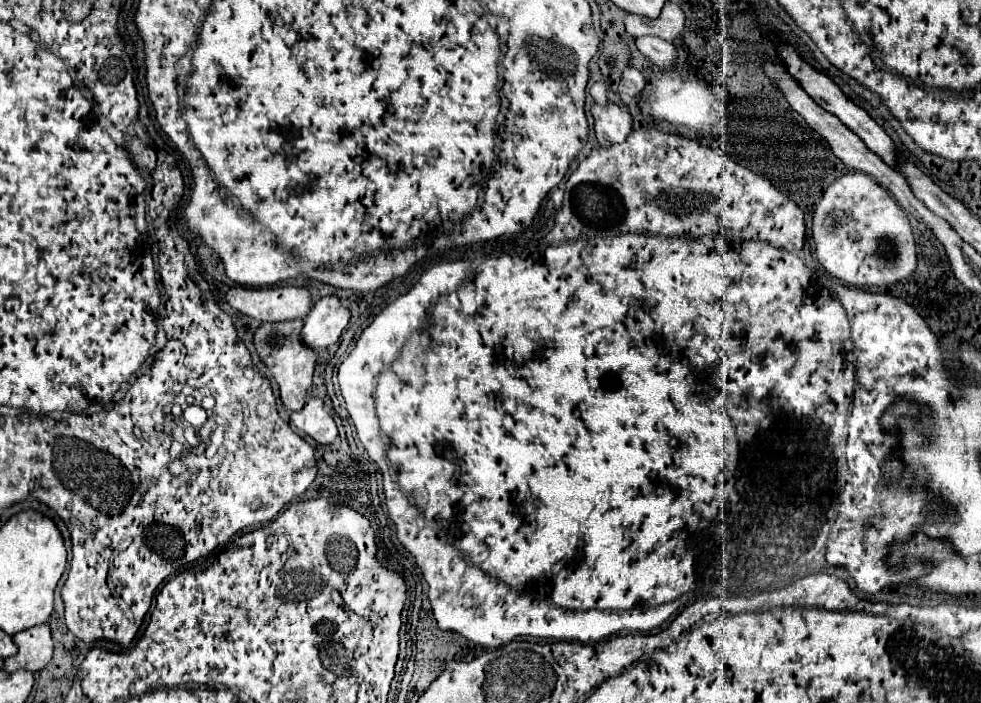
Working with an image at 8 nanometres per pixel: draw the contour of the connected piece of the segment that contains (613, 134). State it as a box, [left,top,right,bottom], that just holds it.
[591,104,631,148]

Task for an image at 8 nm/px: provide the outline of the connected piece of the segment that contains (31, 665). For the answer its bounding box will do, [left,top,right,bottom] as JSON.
[3,624,53,672]

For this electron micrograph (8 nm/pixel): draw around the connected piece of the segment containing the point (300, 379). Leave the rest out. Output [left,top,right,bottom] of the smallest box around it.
[255,320,317,410]

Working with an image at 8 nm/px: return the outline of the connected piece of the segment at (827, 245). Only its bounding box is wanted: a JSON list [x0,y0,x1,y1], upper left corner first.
[813,172,917,288]

